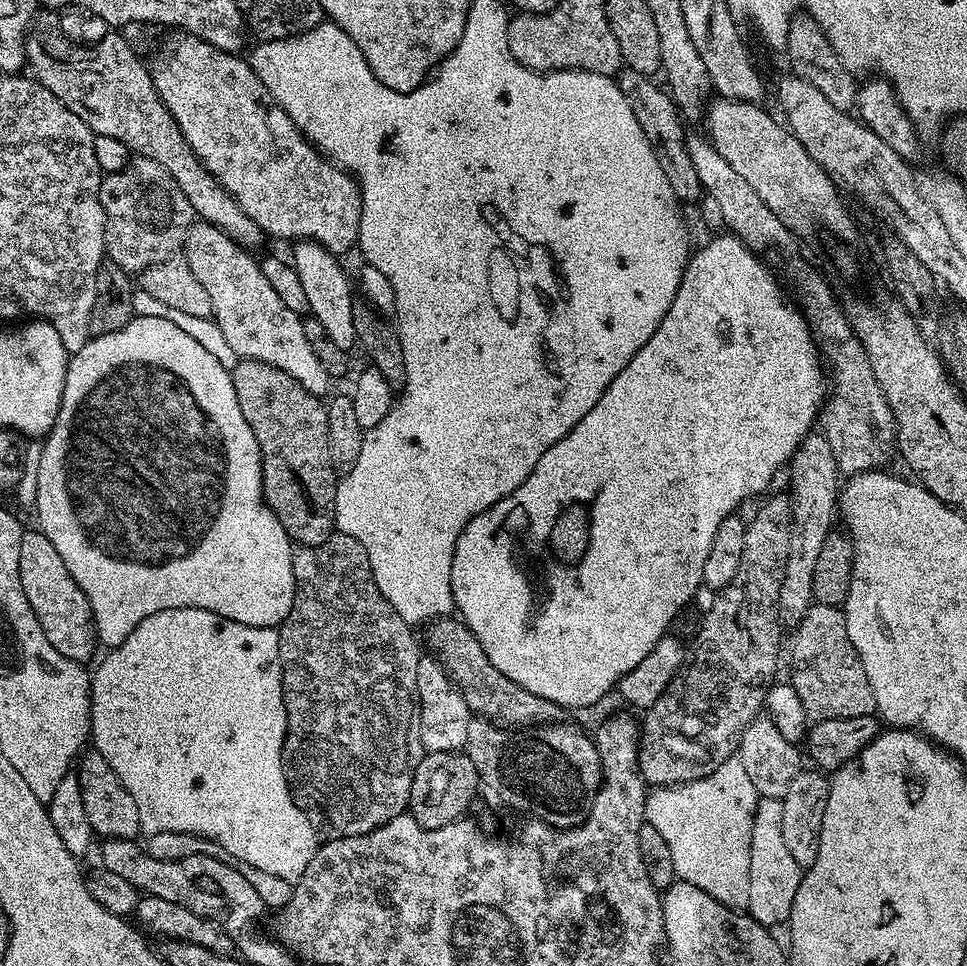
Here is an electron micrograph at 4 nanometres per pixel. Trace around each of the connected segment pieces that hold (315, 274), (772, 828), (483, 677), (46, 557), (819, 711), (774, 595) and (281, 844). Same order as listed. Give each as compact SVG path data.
M302 240L291 245L292 248L292 256L290 256L290 263L295 268L298 279L302 284L303 293L306 294L306 301L309 302L308 312L310 313L311 319L317 320L318 322L322 322L322 327L325 328L326 334L330 334L330 342L334 342L334 346L338 346L342 349L343 352L351 353L353 351L352 347L355 349L357 347L358 341L356 338L356 331L354 330L354 299L352 300L352 286L354 290L354 284L350 281L349 273L345 272L343 266L340 265L338 257L336 257L333 252L328 252L326 249L322 247L321 244L315 244L313 240Z
M757 799L750 834L750 902L747 915L765 926L783 925L792 916L794 894L798 894L801 875L802 869L798 862L794 862L782 835L782 800Z
M441 618L427 625L427 651L436 657L448 672L450 679L456 683L457 690L466 698L469 713L489 720L493 726L519 730L541 724L559 724L565 719L566 710L560 704L550 702L546 698L538 698L530 694L530 690L522 690L518 682L510 682L490 658L486 658L486 650L474 638L472 631L459 619Z
M21 531L18 542L18 570L26 602L30 602L50 646L54 646L54 650L58 650L58 654L66 658L88 662L96 648L98 649L96 623L92 617L90 602L78 582L74 582L70 570L66 570L66 562L62 562L58 550L54 550L54 542L50 542L44 532Z
M813 602L795 625L796 637L792 640L792 677L790 683L802 700L807 715L813 721L830 718L862 718L876 712L874 690L870 690L870 682L866 682L866 670L862 670L862 662L854 650L854 642L850 642L850 634L846 630L846 618L843 611L834 604L818 604Z
M769 495L764 505L756 512L753 520L747 521L746 546L742 549L742 562L738 562L738 572L734 574L731 582L725 588L719 589L715 593L716 601L708 608L708 613L704 616L704 621L700 624L700 629L696 632L696 637L690 644L690 659L684 667L677 672L676 677L668 683L668 689L660 695L657 704L651 704L643 713L644 716L644 737L641 735L638 740L638 767L640 775L648 786L658 788L670 788L673 784L685 784L691 780L697 780L703 776L709 776L722 762L726 762L730 757L737 755L740 740L744 736L744 731L748 729L754 717L757 715L756 707L761 707L766 696L766 689L773 683L772 675L776 672L776 663L780 660L780 624L782 625L782 613L780 610L780 583L786 574L786 558L790 550L790 526L792 525L792 497Z
M175 608L174 610L162 610L158 614L150 614L150 618L142 618L142 622L138 622L138 626L134 626L132 633L117 648L111 649L107 655L108 657L97 666L96 672L94 668L90 676L92 681L92 730L90 740L95 751L100 752L105 762L114 770L114 774L118 774L122 786L126 786L126 790L130 790L130 794L134 798L134 806L138 806L141 829L147 830L149 833L185 832L191 836L204 836L208 840L218 842L218 846L225 848L233 861L241 860L246 862L246 866L254 866L254 870L266 870L266 874L275 874L277 878L283 880L293 882L299 880L306 870L306 866L310 866L310 858L314 858L318 847L318 833L316 827L310 822L308 815L297 806L296 799L292 797L292 792L288 788L286 774L284 773L284 735L286 734L288 719L286 718L286 706L284 705L284 673L280 671L279 631L276 628L255 628L254 626L239 624L233 620L224 620L218 614L201 608Z

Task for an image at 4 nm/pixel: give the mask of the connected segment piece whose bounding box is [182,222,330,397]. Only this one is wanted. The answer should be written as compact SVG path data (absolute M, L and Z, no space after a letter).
M196 222L184 240L182 255L190 262L194 278L198 278L206 294L210 294L211 319L216 321L237 357L268 364L294 378L310 394L325 395L330 378L322 362L318 362L318 354L314 354L310 342L306 342L302 316L278 298L259 263L252 261L245 249L213 224Z

